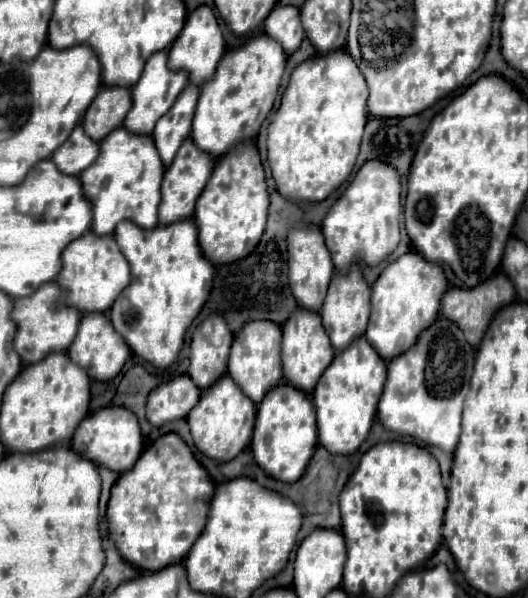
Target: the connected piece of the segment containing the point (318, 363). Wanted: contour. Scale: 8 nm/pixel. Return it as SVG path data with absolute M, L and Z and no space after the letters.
M298 308L286 324L282 324L284 340L282 340L282 364L284 364L284 382L292 384L294 388L300 388L302 392L312 392L316 388L320 376L332 364L334 360L334 348L328 340L328 334L324 332L320 314L308 312L304 308Z

